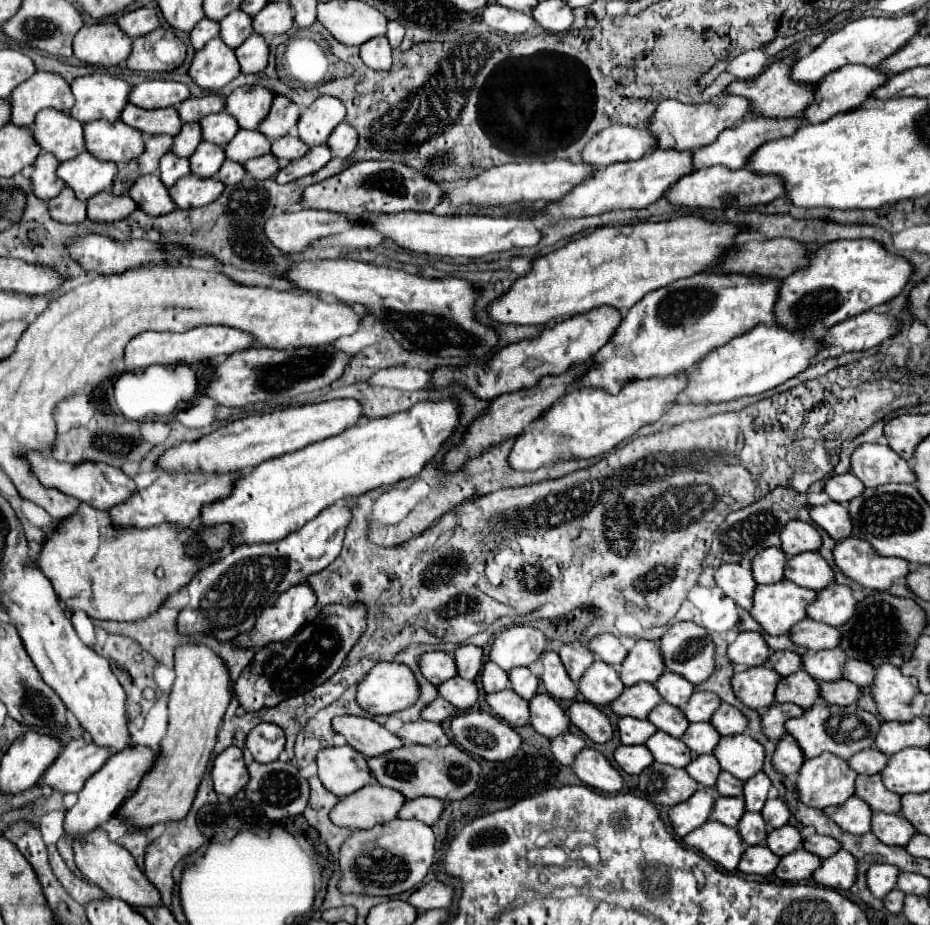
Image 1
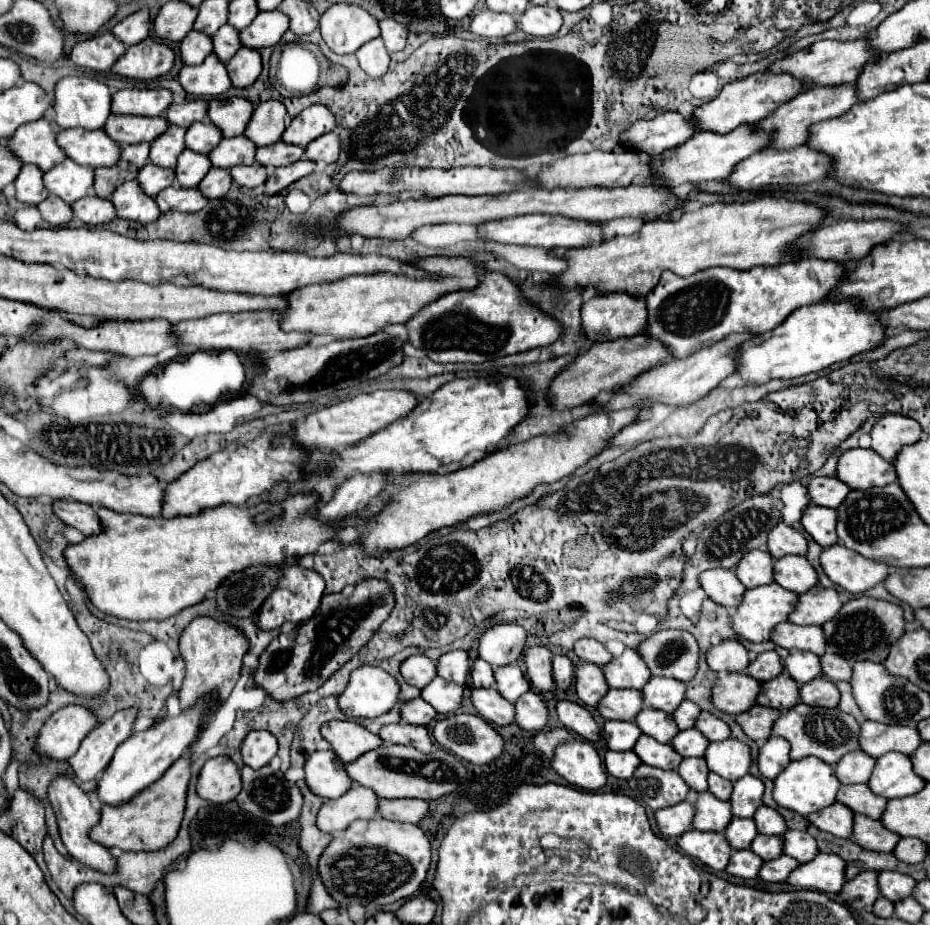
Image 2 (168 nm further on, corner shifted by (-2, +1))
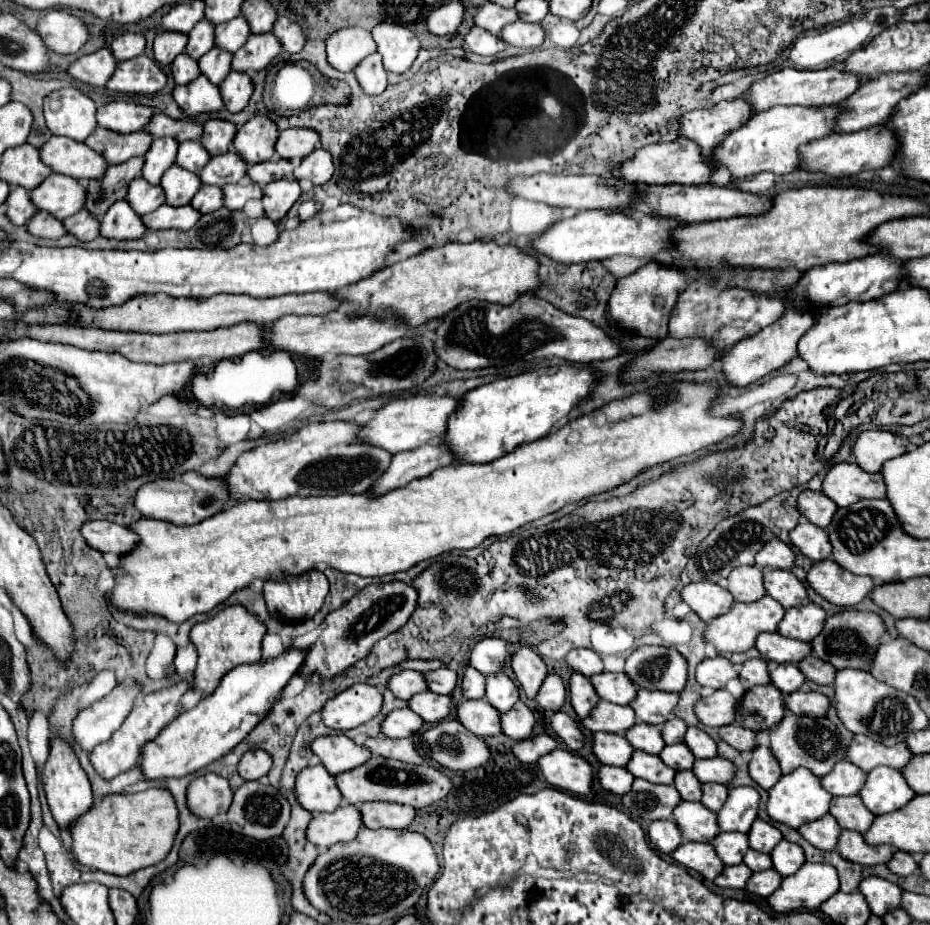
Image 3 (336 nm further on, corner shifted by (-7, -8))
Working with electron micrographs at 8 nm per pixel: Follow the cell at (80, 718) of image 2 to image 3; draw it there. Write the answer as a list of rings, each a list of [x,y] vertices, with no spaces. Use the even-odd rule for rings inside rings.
[[[117,684],[113,692],[109,692],[105,698],[81,710],[73,720],[75,742],[85,752],[91,752],[97,744],[109,740],[111,734],[121,726],[121,722],[131,712],[137,696],[139,696],[137,684],[131,690],[125,690],[123,684]]]

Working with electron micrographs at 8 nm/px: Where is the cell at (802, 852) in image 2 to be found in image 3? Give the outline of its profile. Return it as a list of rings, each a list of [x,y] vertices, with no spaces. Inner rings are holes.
[[[781,840],[779,846],[771,852],[771,860],[773,868],[777,868],[781,876],[791,876],[805,864],[805,852],[801,846]]]

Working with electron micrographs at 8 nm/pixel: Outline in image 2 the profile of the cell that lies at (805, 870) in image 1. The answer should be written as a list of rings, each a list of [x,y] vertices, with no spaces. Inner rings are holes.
[[[780,855],[780,857],[772,859],[772,861],[764,861],[764,865],[760,867],[758,877],[762,881],[768,881],[768,883],[780,883],[780,881],[784,881],[788,877],[788,873],[792,873],[796,869],[796,865],[798,863],[792,857]]]

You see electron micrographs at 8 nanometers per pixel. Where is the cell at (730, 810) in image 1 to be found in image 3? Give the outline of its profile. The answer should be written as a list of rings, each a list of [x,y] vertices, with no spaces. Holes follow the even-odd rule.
[[[681,802],[673,814],[677,826],[681,828],[683,840],[711,842],[721,832],[717,814],[705,808],[701,802]]]

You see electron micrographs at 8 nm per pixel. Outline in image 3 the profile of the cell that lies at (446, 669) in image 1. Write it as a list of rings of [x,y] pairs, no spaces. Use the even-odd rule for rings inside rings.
[[[401,670],[393,674],[389,680],[389,688],[401,700],[411,700],[415,694],[429,690],[425,676],[417,670]]]

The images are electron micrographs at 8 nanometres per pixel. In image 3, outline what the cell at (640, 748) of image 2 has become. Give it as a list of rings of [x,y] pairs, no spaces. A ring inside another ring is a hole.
[[[643,750],[633,752],[633,758],[629,760],[627,770],[635,778],[643,778],[653,784],[673,784],[673,778],[675,778],[673,768],[669,768],[659,756],[645,754]]]

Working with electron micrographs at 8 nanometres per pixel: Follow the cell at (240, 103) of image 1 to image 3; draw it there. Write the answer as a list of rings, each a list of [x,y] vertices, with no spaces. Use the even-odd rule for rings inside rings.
[[[209,118],[201,136],[201,144],[209,150],[211,156],[229,152],[229,146],[237,134],[237,124],[221,118]]]

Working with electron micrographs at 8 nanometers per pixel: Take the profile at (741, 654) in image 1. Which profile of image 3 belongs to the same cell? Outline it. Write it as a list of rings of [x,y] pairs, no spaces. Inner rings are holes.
[[[715,656],[715,658],[707,658],[697,666],[697,682],[705,688],[725,688],[725,684],[733,678],[737,678],[739,672],[735,668],[735,664],[725,658],[725,656]]]

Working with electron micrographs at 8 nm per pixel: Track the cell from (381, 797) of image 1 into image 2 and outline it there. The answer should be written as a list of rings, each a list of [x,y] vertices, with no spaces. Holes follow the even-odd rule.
[[[352,785],[348,793],[338,799],[328,799],[318,811],[316,825],[324,833],[344,831],[356,819],[374,819],[378,805],[378,797],[372,789],[362,785]]]

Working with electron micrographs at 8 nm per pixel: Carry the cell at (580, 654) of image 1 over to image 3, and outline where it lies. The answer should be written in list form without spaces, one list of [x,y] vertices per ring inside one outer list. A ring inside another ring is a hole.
[[[549,674],[537,694],[537,704],[545,710],[559,710],[565,702],[567,690],[565,690],[565,682],[559,674]]]

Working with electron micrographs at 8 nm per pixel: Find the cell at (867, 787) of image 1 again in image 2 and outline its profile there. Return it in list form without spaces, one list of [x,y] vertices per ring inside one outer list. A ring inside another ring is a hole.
[[[842,785],[836,793],[836,801],[850,807],[854,813],[864,813],[866,817],[880,819],[886,807],[886,799],[870,791],[868,785]]]

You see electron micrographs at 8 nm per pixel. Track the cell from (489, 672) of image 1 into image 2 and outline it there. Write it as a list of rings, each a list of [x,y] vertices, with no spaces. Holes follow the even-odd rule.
[[[476,659],[472,669],[470,669],[470,677],[472,677],[472,687],[480,689],[480,687],[494,687],[494,667],[488,665],[482,659]]]

